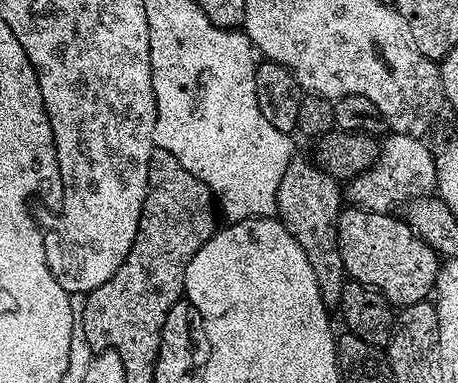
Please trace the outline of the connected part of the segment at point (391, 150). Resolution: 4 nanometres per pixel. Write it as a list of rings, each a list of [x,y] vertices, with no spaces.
[[[399,132],[387,135],[386,138],[387,140],[384,142],[382,140],[377,149],[374,162],[358,176],[350,178],[345,185],[345,199],[353,207],[363,208],[369,212],[389,213],[394,210],[398,203],[401,205],[407,198],[428,196],[437,189],[438,166],[436,156],[435,153],[430,153],[425,139],[405,136]]]

